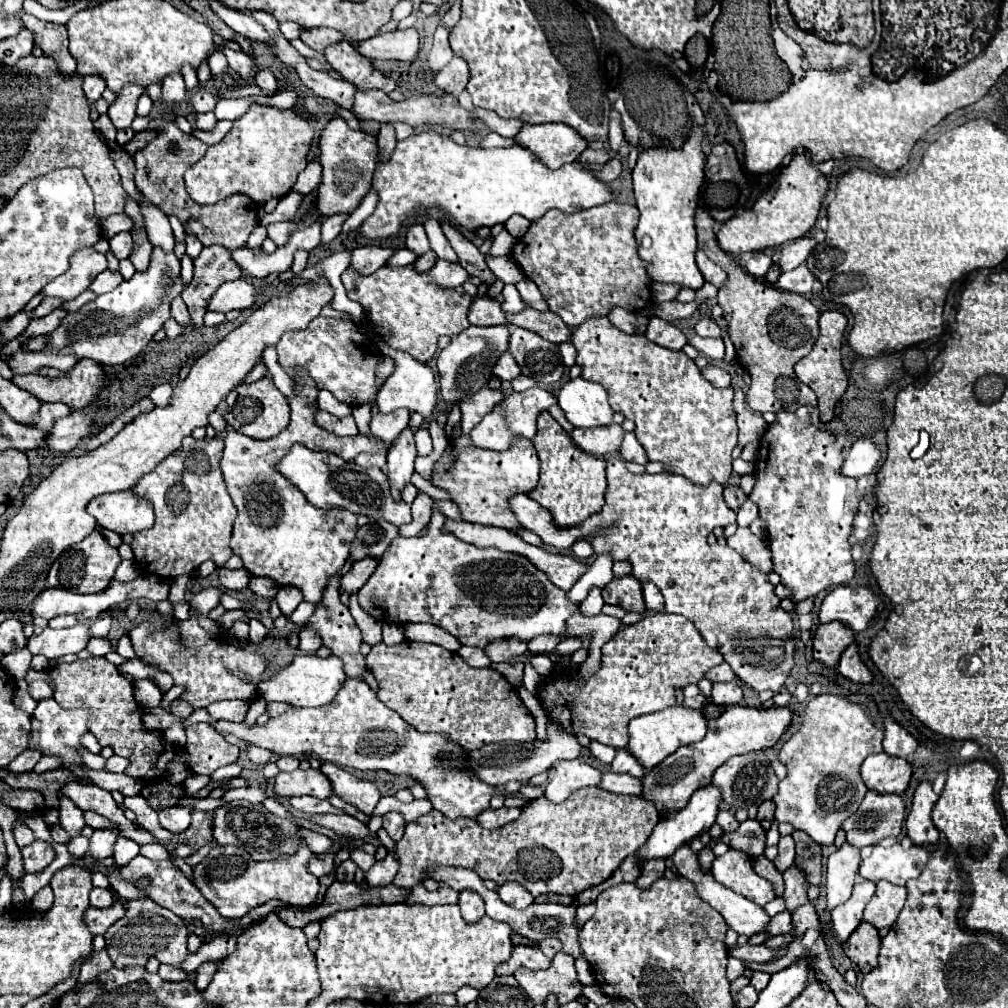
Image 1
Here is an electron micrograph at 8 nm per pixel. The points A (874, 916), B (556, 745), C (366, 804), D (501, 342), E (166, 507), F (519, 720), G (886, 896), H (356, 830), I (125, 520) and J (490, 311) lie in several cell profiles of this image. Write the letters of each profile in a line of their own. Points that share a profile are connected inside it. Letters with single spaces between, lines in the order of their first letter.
A G
B
C
D
E
F
H
I
J

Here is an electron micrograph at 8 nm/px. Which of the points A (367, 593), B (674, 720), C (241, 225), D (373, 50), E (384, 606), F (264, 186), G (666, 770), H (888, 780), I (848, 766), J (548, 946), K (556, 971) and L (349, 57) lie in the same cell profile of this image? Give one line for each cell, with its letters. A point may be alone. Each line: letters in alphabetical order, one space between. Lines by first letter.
A E
B
C
D
F
G
H
I
J
K
L

